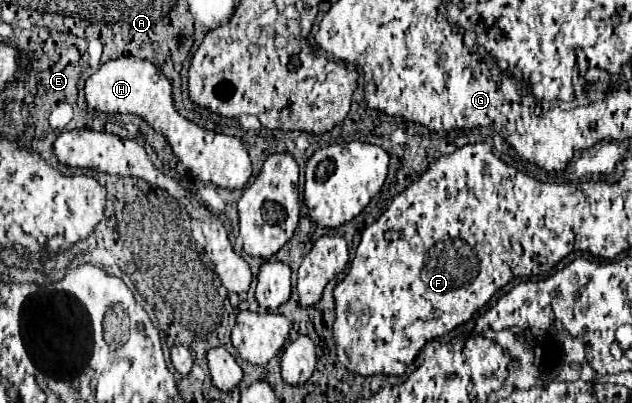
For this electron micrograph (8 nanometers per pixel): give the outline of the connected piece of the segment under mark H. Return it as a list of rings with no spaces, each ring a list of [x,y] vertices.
[[[135,57],[107,61],[85,83],[87,105],[103,113],[133,113],[143,117],[155,131],[167,137],[179,161],[201,181],[211,181],[225,189],[243,189],[251,177],[251,159],[239,137],[211,133],[185,119],[173,101],[171,81],[151,63]]]

